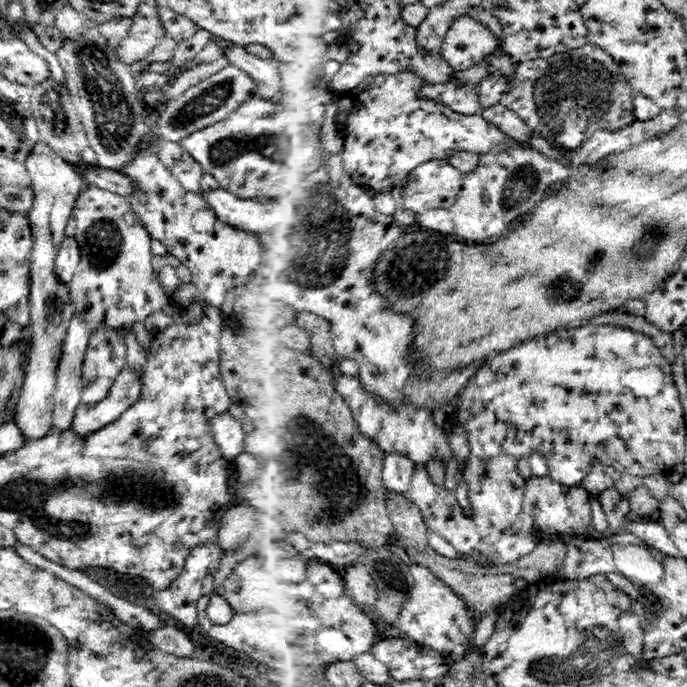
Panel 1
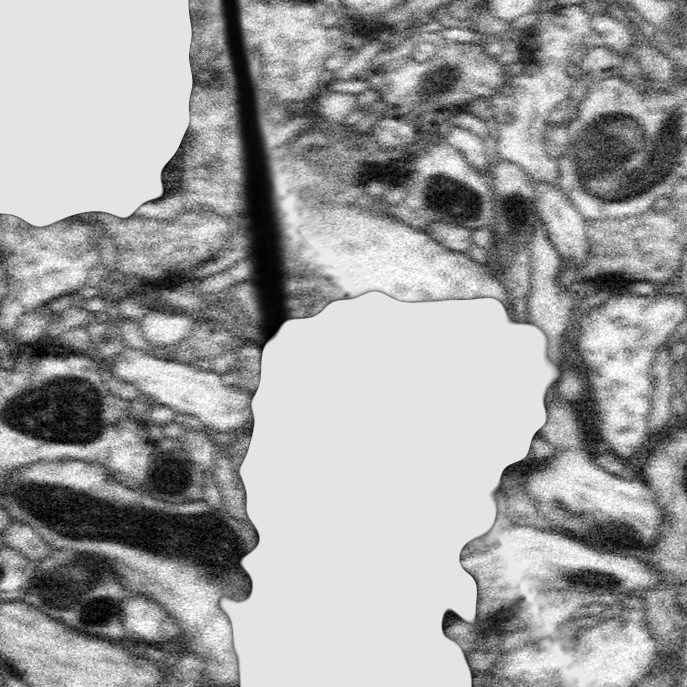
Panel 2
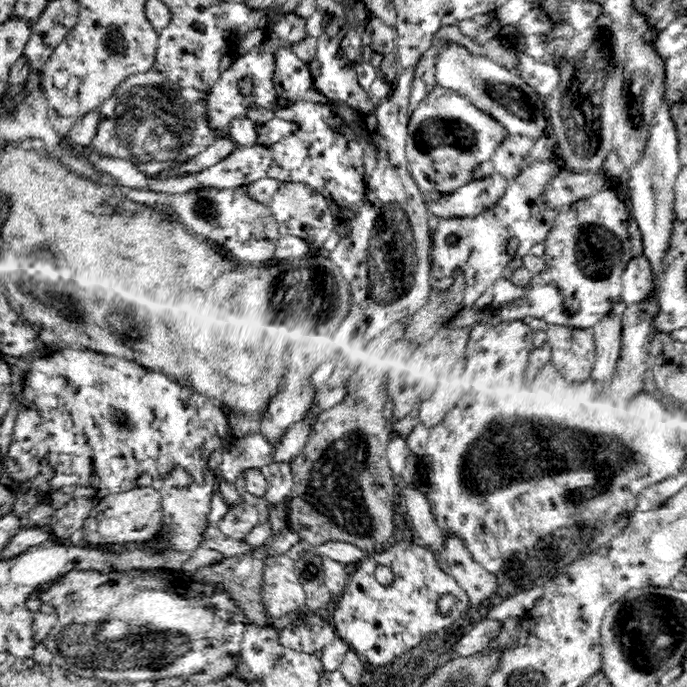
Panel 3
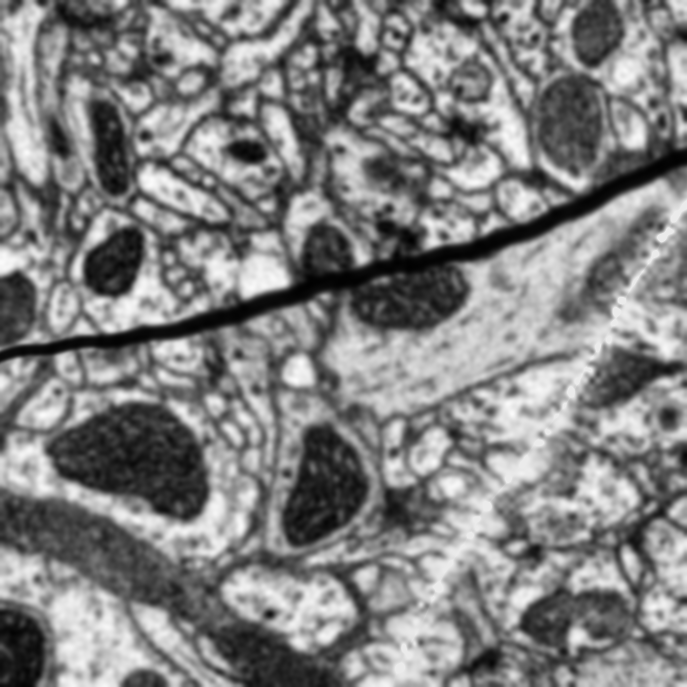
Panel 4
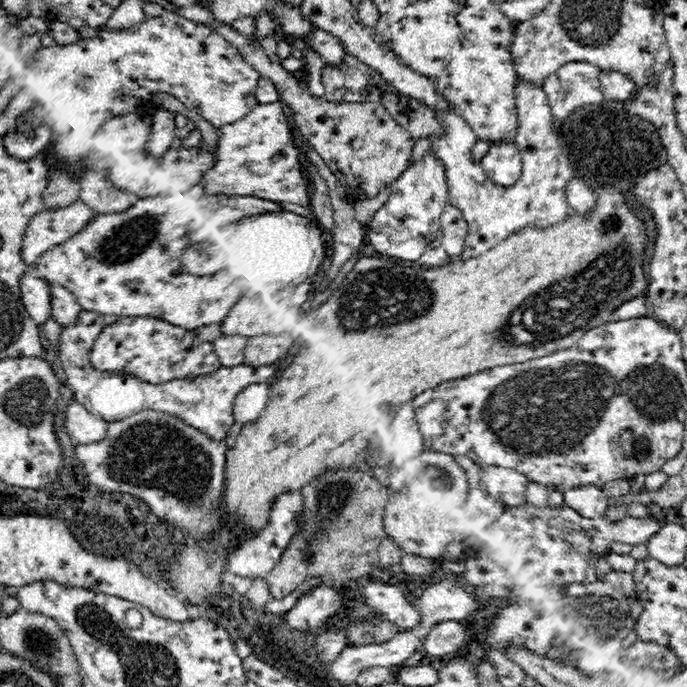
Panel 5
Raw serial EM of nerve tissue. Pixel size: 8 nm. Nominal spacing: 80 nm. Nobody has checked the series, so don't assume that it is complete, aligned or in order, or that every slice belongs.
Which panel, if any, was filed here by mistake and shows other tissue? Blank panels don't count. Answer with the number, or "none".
2

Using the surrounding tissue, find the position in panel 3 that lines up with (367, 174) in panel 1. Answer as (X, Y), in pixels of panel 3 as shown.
(354, 198)

